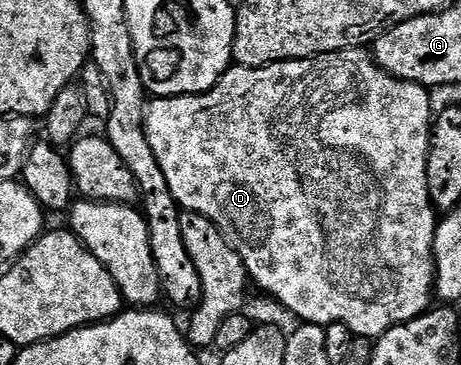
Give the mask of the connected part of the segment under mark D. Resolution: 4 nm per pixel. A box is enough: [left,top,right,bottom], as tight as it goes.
[145,48,439,340]

